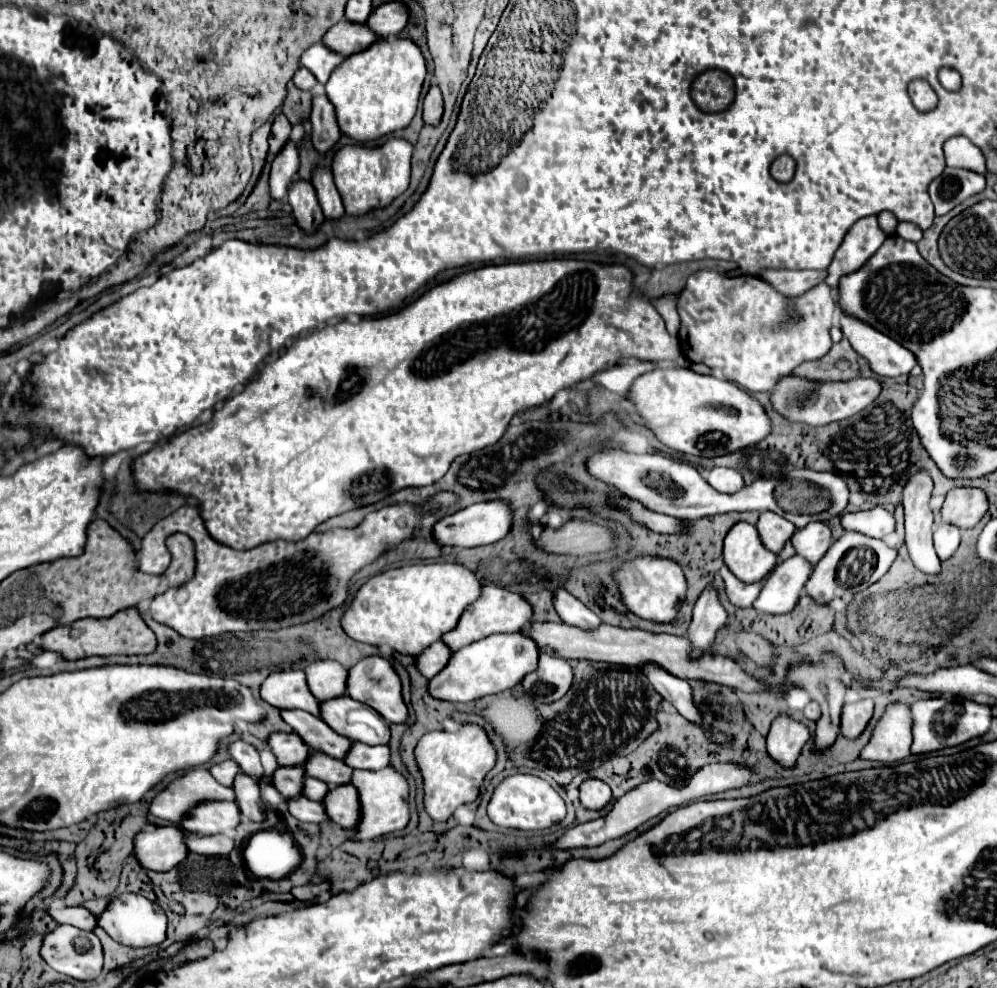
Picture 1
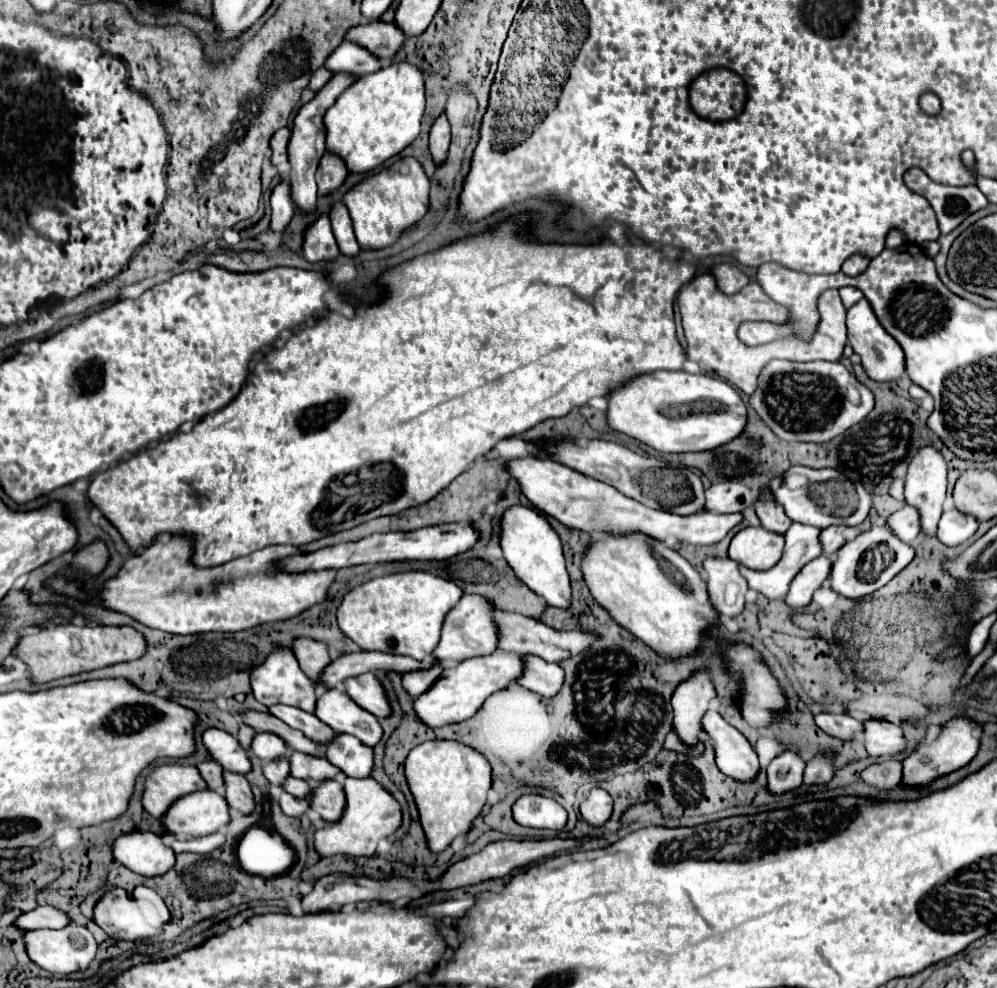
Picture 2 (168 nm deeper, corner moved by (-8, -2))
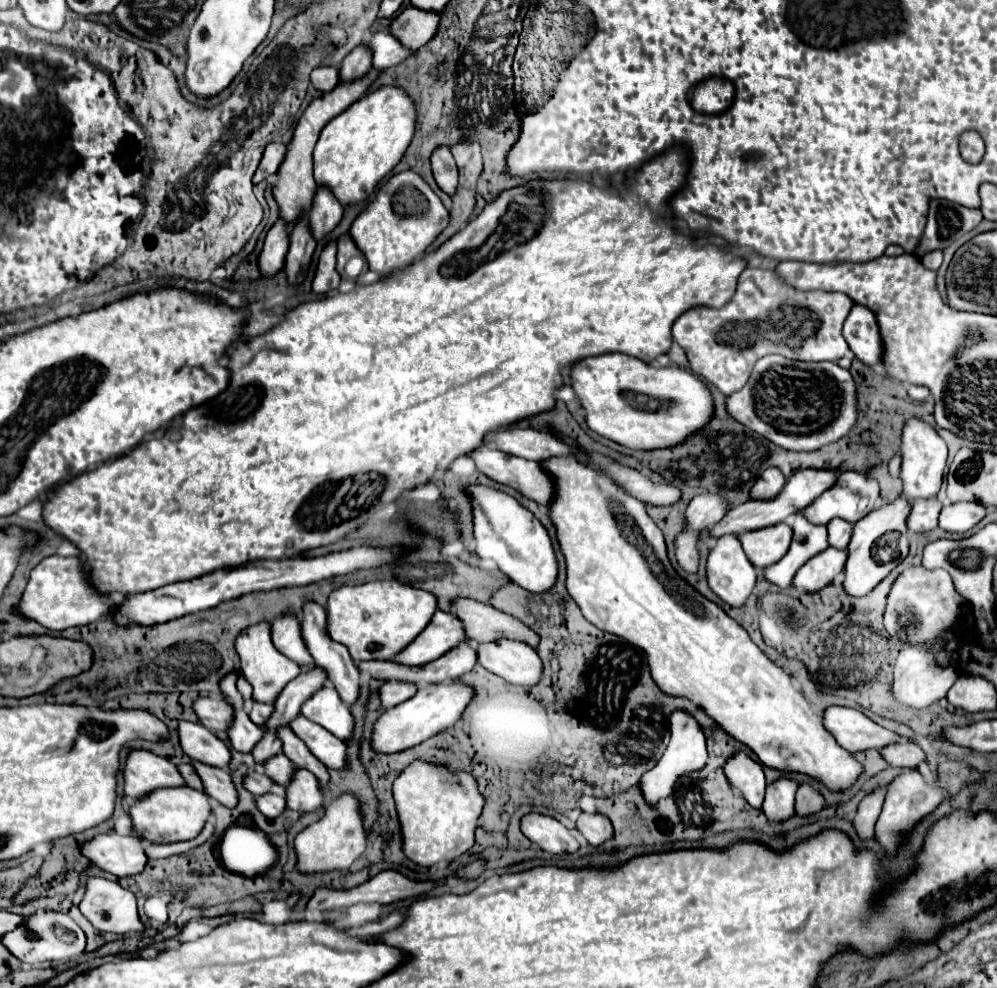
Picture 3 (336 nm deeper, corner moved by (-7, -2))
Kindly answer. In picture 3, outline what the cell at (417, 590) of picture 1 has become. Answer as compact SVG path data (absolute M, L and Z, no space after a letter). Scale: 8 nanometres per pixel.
M397 580L341 586L331 592L327 604L329 636L349 648L356 665L361 660L391 660L425 630L435 612L437 598L433 592Z

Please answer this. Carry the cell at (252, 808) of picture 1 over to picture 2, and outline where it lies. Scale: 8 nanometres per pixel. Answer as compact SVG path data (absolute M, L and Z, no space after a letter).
M224 772L224 786L226 786L226 802L232 810L240 814L250 814L254 810L254 796L250 792L250 784L242 774Z

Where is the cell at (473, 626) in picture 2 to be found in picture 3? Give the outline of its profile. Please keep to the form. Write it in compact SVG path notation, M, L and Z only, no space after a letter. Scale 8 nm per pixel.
M437 610L429 626L419 634L419 640L411 642L403 652L399 652L399 656L395 656L395 660L407 666L421 666L433 662L435 658L441 658L459 644L471 644L477 648L475 642L467 640L463 622L459 622L455 614Z

